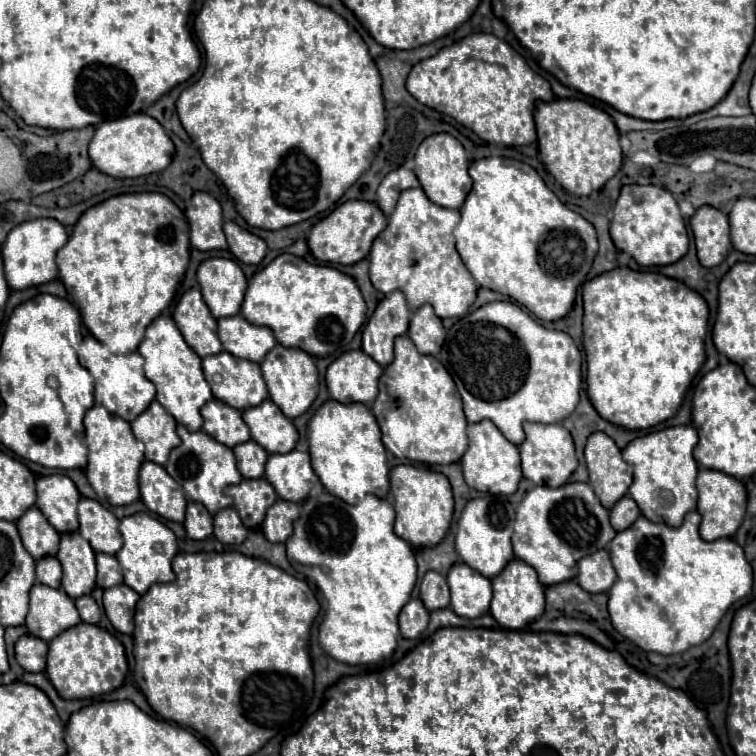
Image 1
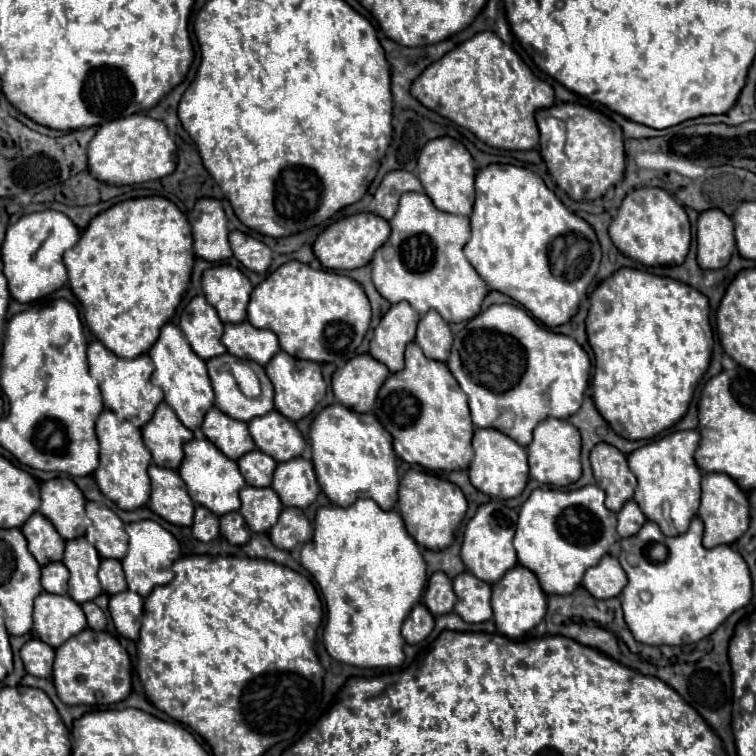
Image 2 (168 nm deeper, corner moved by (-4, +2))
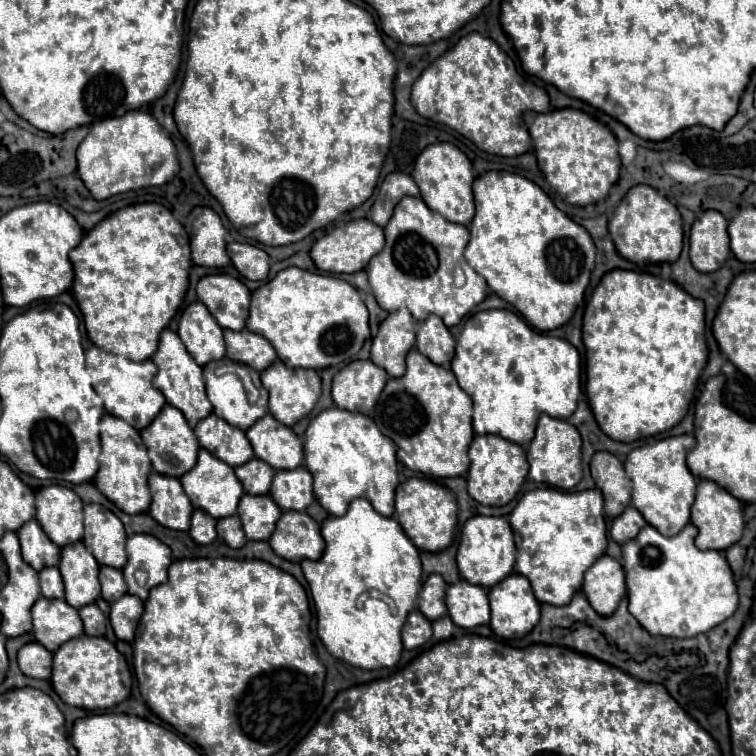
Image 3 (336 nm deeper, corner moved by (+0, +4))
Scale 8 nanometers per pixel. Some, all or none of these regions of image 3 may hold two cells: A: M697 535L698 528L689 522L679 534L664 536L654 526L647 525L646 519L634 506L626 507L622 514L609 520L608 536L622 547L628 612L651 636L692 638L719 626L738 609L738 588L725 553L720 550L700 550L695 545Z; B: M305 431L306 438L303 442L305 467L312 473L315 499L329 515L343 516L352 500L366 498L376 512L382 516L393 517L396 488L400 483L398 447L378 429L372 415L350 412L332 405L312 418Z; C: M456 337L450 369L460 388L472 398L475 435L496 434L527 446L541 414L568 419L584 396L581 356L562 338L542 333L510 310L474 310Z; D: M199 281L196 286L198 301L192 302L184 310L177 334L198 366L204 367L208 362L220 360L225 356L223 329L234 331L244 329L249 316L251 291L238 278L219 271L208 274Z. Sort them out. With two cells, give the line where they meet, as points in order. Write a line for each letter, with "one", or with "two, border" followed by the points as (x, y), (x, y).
A: two, border (647, 525), (634, 537), (626, 540), (621, 545)
B: one
C: one
D: two, border (198, 301), (200, 300), (205, 305), (215, 321), (223, 328)

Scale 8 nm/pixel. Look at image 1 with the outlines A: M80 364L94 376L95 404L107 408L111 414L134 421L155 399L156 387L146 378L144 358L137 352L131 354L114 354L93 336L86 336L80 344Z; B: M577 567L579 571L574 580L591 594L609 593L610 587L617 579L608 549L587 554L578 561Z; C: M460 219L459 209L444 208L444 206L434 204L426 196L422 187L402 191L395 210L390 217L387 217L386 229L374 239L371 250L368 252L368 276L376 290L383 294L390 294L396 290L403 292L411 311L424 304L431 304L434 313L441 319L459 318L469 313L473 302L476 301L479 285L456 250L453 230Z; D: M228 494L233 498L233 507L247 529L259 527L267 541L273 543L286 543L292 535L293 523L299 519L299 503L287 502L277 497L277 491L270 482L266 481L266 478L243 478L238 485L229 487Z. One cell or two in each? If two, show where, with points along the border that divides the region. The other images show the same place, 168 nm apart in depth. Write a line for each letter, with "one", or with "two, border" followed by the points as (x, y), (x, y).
A: one
B: one
C: one
D: two, border (277, 497), (265, 512), (265, 516), (259, 526)

